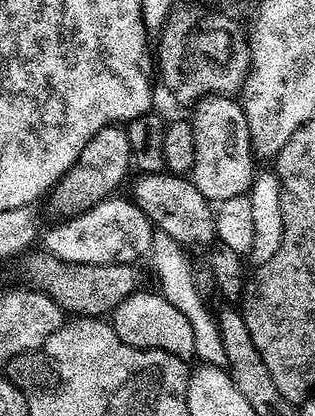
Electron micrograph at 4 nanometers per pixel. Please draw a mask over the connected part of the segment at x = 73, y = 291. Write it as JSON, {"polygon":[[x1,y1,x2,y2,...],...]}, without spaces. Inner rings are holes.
{"polygon":[[39,251,38,254,31,252,30,260,26,263,26,277,33,288,46,293,70,315,80,317,105,318,113,314,114,308,128,295,139,292,138,273,133,264,128,265,105,265,104,263,84,263,73,265,67,261,61,261,51,253]]}

